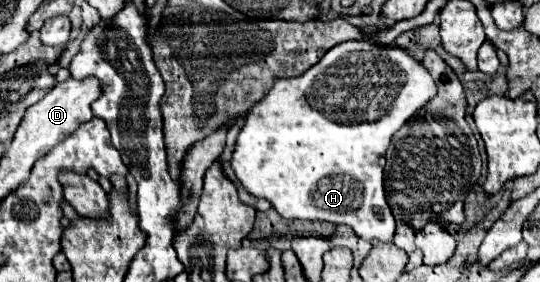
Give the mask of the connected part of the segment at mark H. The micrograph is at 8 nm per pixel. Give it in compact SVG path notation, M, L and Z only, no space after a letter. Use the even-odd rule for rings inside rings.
M341 42L335 48L331 48L313 68L309 68L307 72L303 72L301 76L295 78L279 78L275 80L275 84L271 86L271 90L267 92L267 96L263 96L263 100L259 100L259 104L251 106L249 112L245 114L245 124L237 136L235 142L235 150L231 156L231 168L235 172L235 176L239 178L239 182L243 184L243 188L255 196L255 198L265 198L271 202L271 206L287 220L323 220L323 222L333 222L333 224L347 224L355 230L355 234L363 240L369 242L393 242L393 234L395 234L395 220L391 214L391 208L387 206L385 200L385 190L383 190L383 168L385 168L385 152L389 148L391 136L421 108L425 106L435 94L435 82L431 78L431 74L423 68L421 62L413 60L411 56L407 56L405 50L401 48L387 48L387 46L379 46L379 44L371 44L371 42Z

